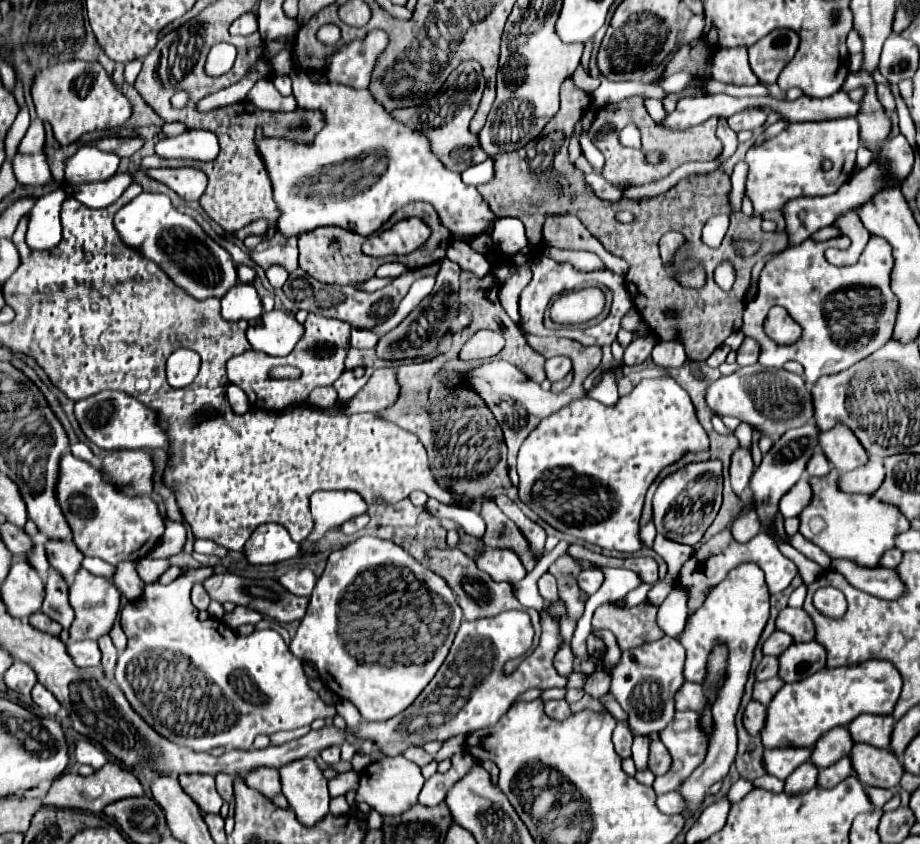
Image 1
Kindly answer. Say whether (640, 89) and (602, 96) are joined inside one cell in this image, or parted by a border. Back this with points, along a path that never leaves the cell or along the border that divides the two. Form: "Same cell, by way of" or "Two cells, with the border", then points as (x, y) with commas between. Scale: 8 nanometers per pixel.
Same cell, by way of (603, 94)

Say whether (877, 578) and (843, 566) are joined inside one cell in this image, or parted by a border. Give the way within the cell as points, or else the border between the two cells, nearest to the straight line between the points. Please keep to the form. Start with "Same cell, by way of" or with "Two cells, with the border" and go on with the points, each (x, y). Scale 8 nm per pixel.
Same cell, by way of (861, 575)

